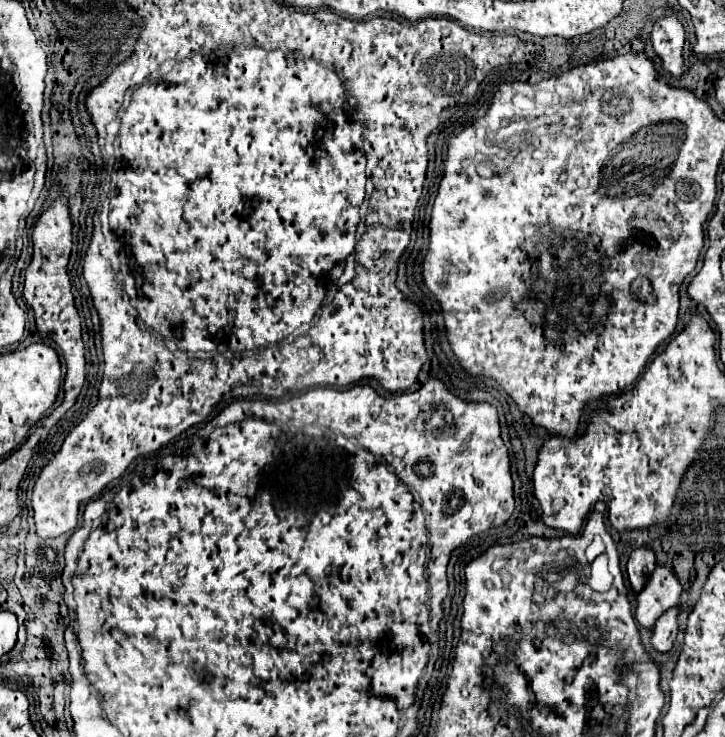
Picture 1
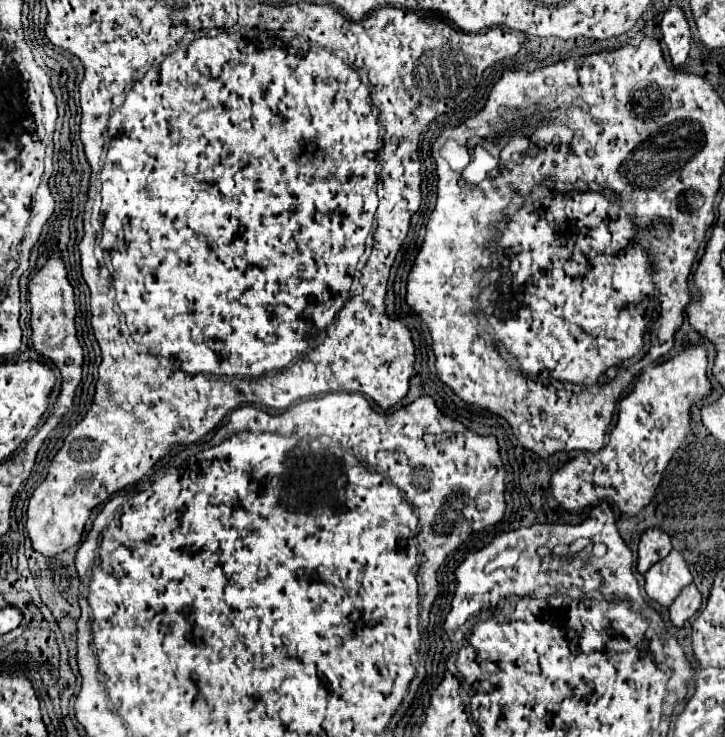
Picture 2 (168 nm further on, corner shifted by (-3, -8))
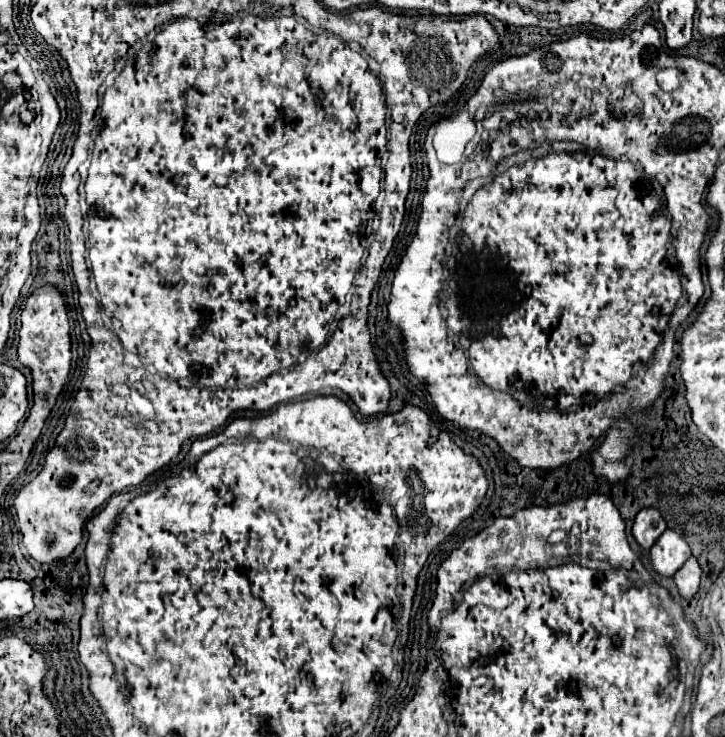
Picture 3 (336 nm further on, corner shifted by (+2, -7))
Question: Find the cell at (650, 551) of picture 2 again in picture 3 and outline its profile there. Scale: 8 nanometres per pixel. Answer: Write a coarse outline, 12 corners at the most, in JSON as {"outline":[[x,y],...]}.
{"outline":[[648,507],[636,515],[632,535],[648,549],[664,533],[660,511]]}

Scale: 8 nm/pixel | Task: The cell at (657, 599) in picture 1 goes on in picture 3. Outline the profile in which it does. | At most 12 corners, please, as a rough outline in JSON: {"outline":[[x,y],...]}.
{"outline":[[666,529],[650,547],[658,573],[674,575],[690,557],[680,533]]}

